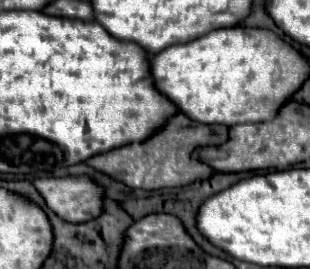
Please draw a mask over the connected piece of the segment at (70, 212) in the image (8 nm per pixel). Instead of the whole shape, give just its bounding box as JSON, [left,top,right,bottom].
[34,176,104,222]

